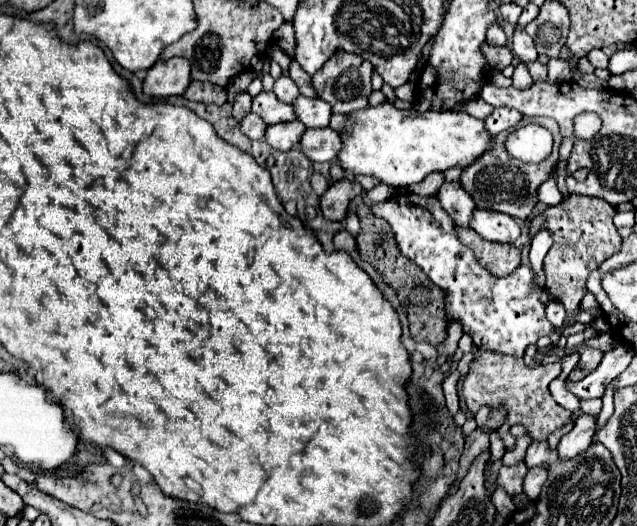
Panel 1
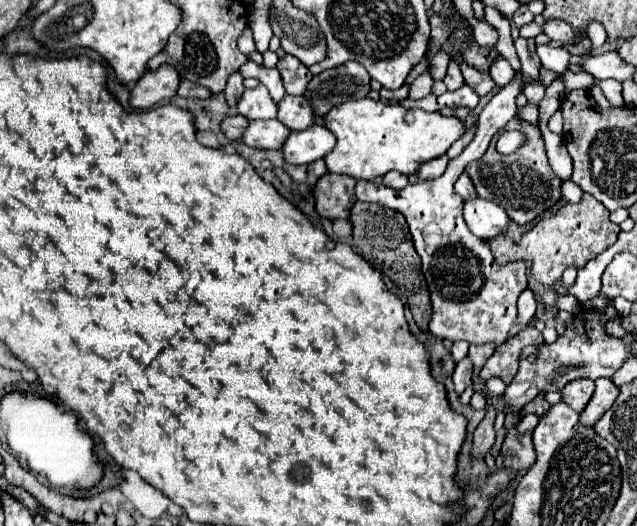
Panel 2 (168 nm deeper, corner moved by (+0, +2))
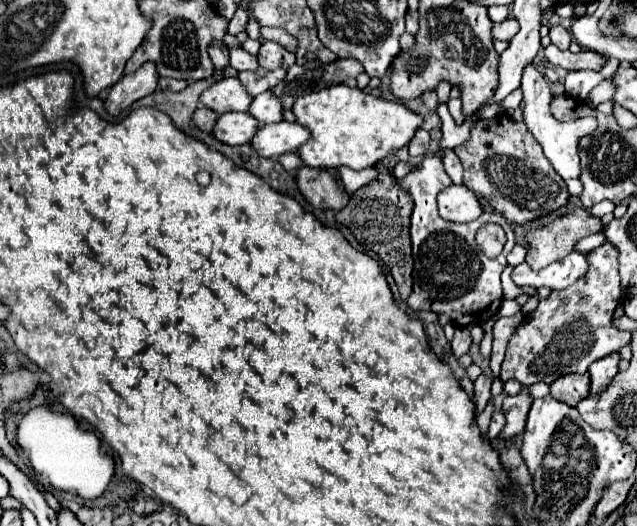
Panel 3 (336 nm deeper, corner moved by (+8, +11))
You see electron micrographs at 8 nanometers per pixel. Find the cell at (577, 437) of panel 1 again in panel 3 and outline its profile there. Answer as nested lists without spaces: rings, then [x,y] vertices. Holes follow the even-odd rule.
[[[612,355],[590,365],[590,395],[600,395],[608,389],[614,375],[618,373],[618,361],[620,355]]]

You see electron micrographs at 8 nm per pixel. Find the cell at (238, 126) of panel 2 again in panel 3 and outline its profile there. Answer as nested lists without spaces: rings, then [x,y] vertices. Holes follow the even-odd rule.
[[[200,105],[198,109],[196,109],[196,113],[194,113],[194,123],[196,123],[196,127],[198,129],[202,129],[202,131],[206,131],[206,133],[212,133],[212,127],[214,127],[214,123],[216,123],[216,119],[218,119],[220,115],[216,115],[216,111],[212,111],[212,109],[206,109],[204,105]]]

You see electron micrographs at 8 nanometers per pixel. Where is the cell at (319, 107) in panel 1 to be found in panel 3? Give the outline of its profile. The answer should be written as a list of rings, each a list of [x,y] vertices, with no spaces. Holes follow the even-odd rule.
[[[264,91],[254,97],[250,113],[262,123],[278,123],[282,121],[284,109],[282,109],[282,101],[272,91]]]

